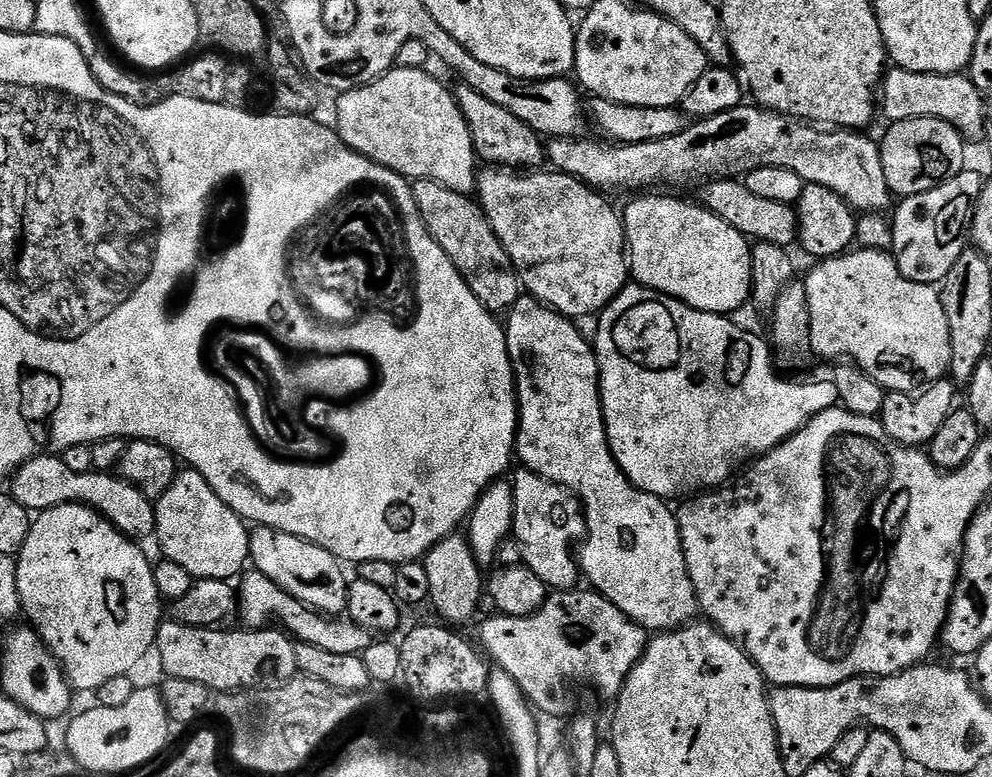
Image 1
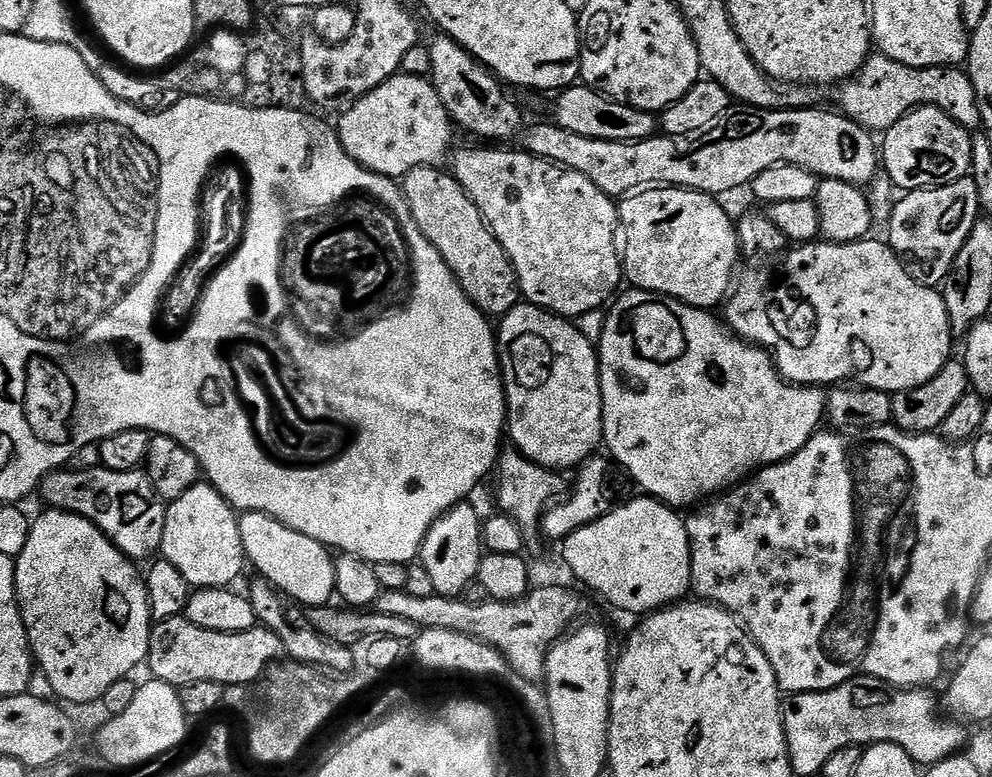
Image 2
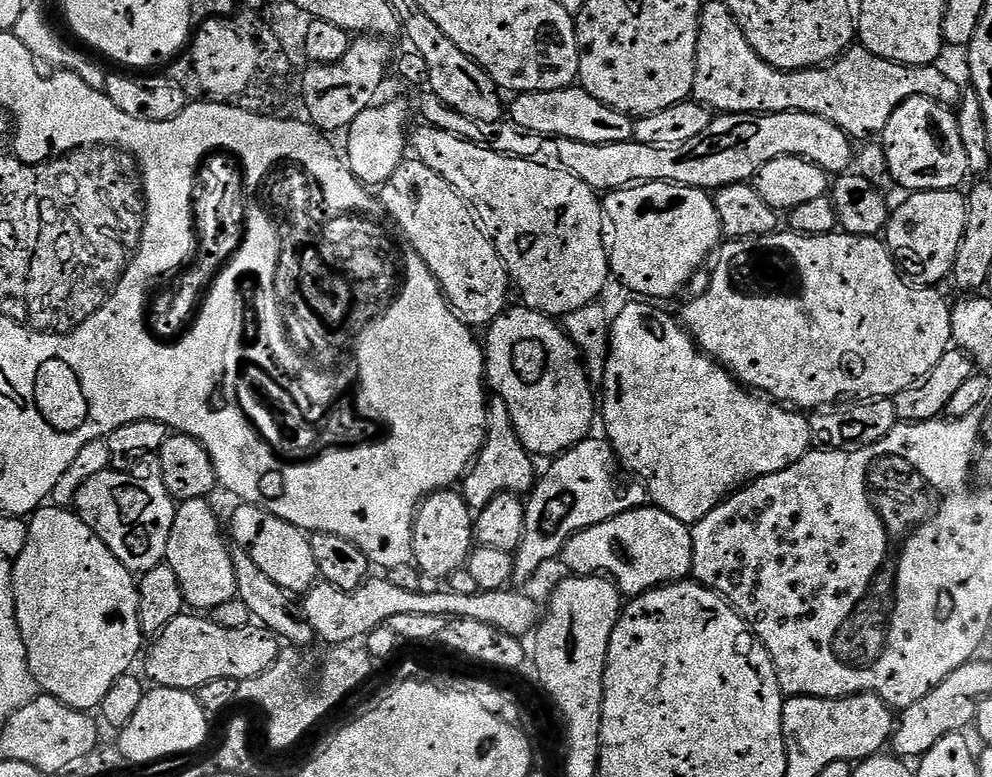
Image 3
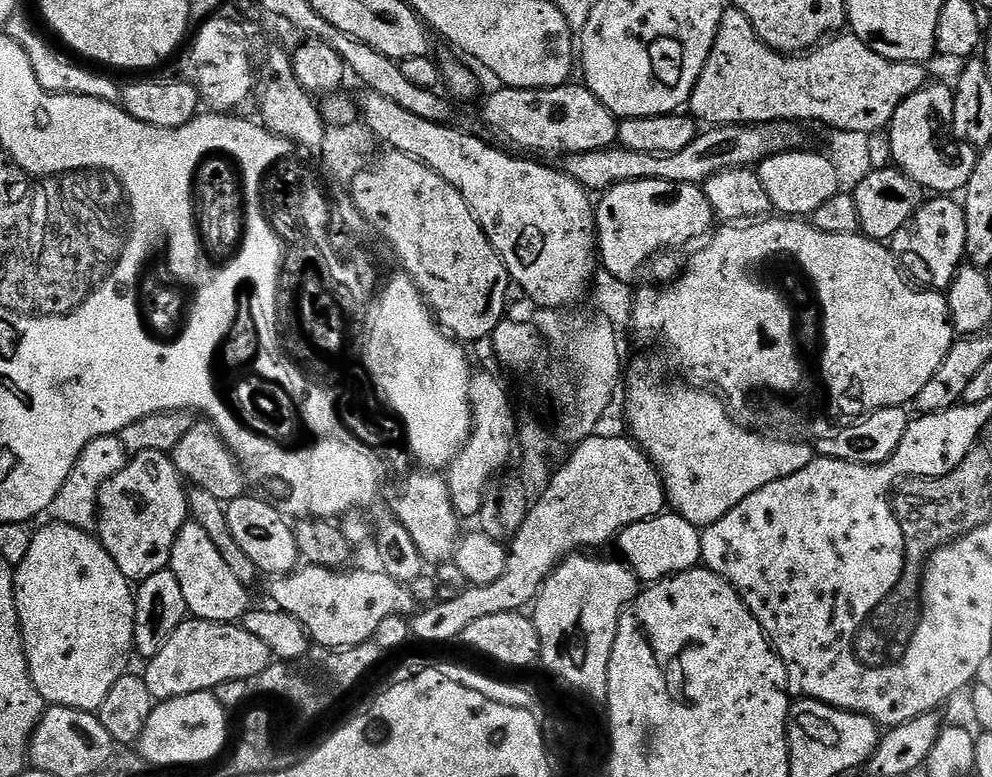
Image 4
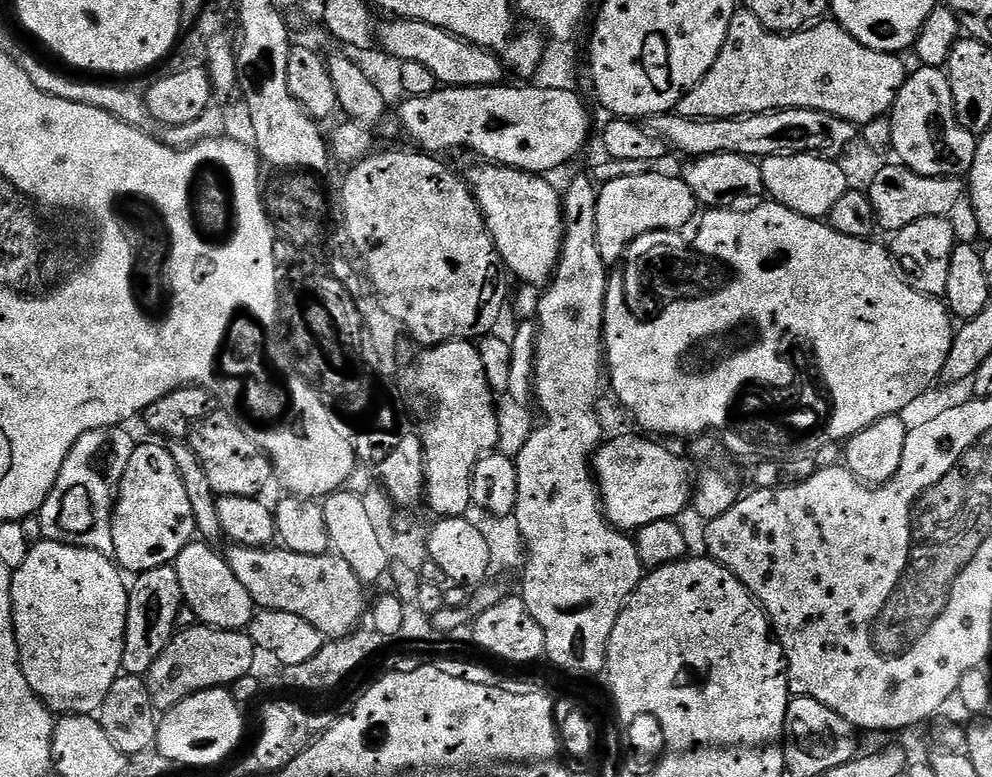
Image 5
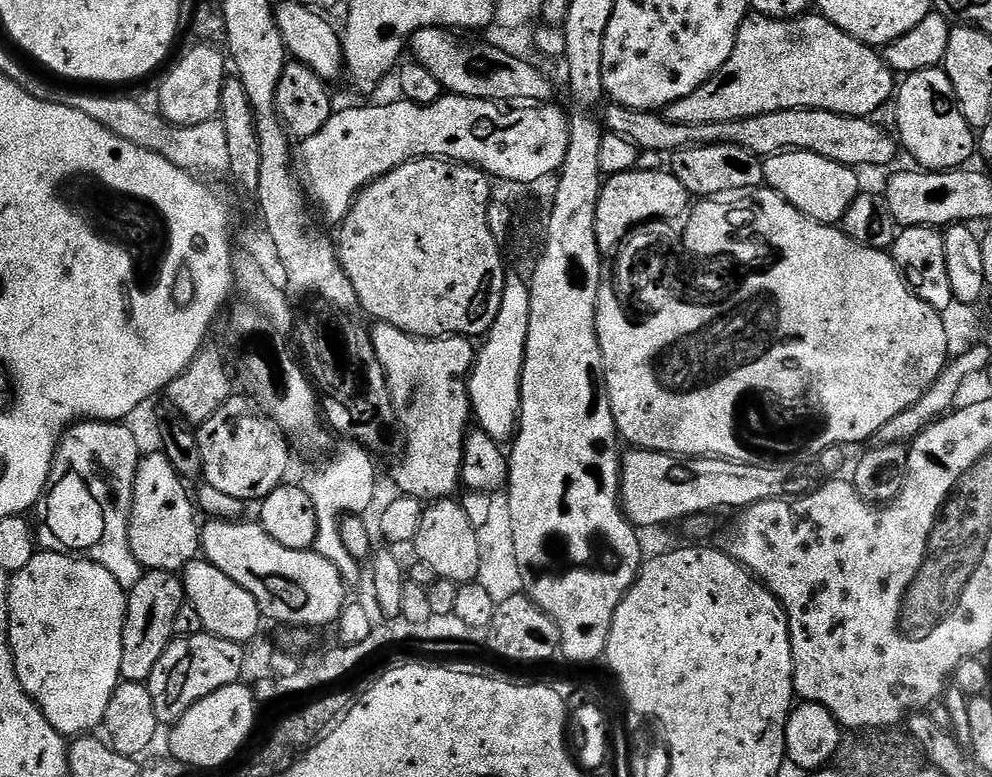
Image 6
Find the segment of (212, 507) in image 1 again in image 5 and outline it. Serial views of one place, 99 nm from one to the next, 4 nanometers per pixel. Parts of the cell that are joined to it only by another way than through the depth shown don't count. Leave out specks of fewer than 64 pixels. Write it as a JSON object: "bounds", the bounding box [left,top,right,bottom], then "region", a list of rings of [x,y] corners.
{"bounds":[174,542,258,632],"region":[[[193,542],[178,554],[174,567],[178,574],[178,586],[182,586],[187,611],[197,616],[201,625],[210,628],[225,628],[231,632],[247,629],[249,622],[258,611],[258,606],[250,598],[246,586],[234,578],[227,559],[216,553],[211,544]]]}

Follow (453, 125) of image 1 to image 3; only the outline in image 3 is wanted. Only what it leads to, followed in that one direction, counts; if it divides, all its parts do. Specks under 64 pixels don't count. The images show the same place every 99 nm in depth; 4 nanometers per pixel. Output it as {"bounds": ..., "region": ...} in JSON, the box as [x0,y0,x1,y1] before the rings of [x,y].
{"bounds":[346,100,409,186],"region":[[[392,100],[389,104],[377,103],[371,108],[362,110],[362,114],[354,118],[354,122],[346,130],[347,136],[346,163],[348,167],[360,180],[361,185],[382,186],[394,174],[394,170],[398,170],[398,166],[404,163],[406,153],[409,151],[408,108],[400,100]]]}

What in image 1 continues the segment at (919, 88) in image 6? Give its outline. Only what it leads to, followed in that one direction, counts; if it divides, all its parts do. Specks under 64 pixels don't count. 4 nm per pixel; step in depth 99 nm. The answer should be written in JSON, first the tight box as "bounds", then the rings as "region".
{"bounds":[879,118,966,198],"region":[[[914,118],[897,120],[887,125],[888,133],[879,141],[882,166],[886,170],[888,191],[903,198],[922,194],[959,172],[965,171],[964,147],[966,141],[959,132],[941,120]]]}

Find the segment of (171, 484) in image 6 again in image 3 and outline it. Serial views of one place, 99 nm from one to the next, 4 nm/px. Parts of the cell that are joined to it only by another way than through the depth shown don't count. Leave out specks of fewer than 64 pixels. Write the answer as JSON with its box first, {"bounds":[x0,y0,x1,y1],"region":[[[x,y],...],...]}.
{"bounds":[74,458,177,574],"region":[[[156,458],[141,459],[132,464],[128,471],[109,470],[94,474],[94,478],[80,487],[74,501],[75,511],[82,522],[86,522],[86,526],[90,526],[90,530],[94,530],[94,534],[98,534],[102,542],[106,542],[110,554],[114,554],[114,558],[118,558],[118,562],[122,562],[122,566],[126,566],[134,574],[149,572],[165,563],[166,546],[170,542],[170,530],[174,526],[177,507],[177,501],[166,490],[162,466]]]}

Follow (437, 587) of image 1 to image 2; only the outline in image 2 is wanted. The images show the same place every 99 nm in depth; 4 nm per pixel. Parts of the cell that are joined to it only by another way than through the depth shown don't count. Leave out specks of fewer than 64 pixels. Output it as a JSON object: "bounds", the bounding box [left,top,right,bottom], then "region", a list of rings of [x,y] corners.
{"bounds":[419,502,486,597],"region":[[[468,502],[455,504],[450,511],[442,514],[442,518],[438,518],[438,522],[434,522],[434,526],[430,526],[424,544],[420,547],[419,563],[424,566],[426,573],[430,574],[433,590],[437,596],[463,597],[466,588],[475,581],[480,560],[486,554],[482,516],[479,516],[470,505],[471,503]]]}

